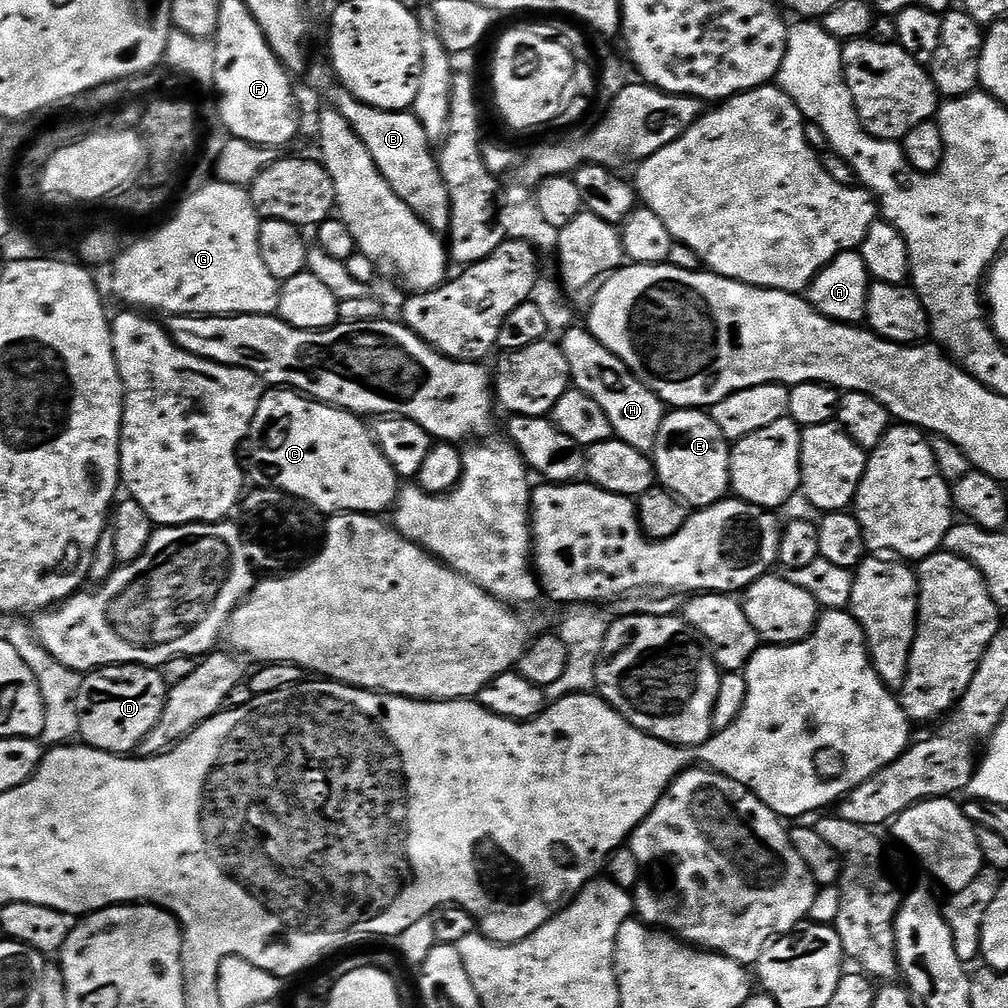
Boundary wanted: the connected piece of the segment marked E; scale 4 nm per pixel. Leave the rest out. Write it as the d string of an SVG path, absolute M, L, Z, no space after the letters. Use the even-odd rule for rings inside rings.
M678 408L669 411L662 422L658 442L654 449L656 479L669 492L683 500L689 509L710 508L729 495L730 442L718 430L718 422L698 408Z

